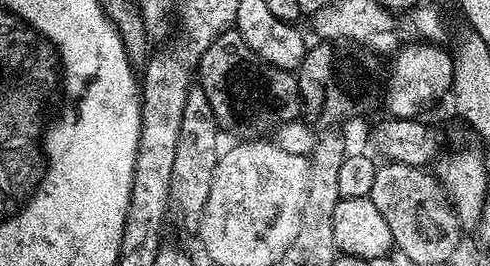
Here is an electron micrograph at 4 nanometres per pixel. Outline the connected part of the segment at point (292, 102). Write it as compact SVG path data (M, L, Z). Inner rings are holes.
M234 28L223 32L203 52L197 65L199 86L206 93L213 114L218 121L229 128L242 130L244 139L252 139L274 131L280 124L296 120L301 112L301 93L297 75L292 70L285 70L270 62L265 62L256 50L243 40L240 29Z

